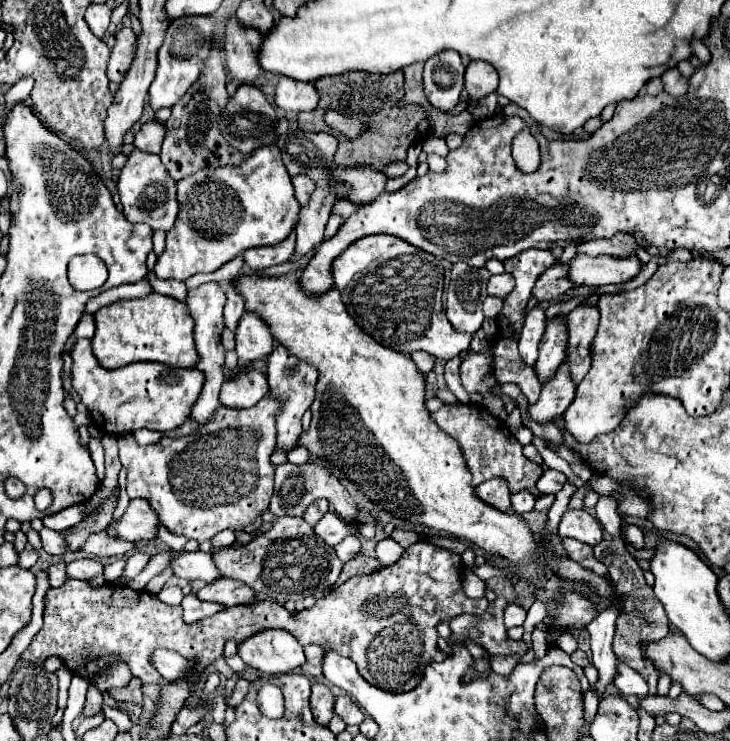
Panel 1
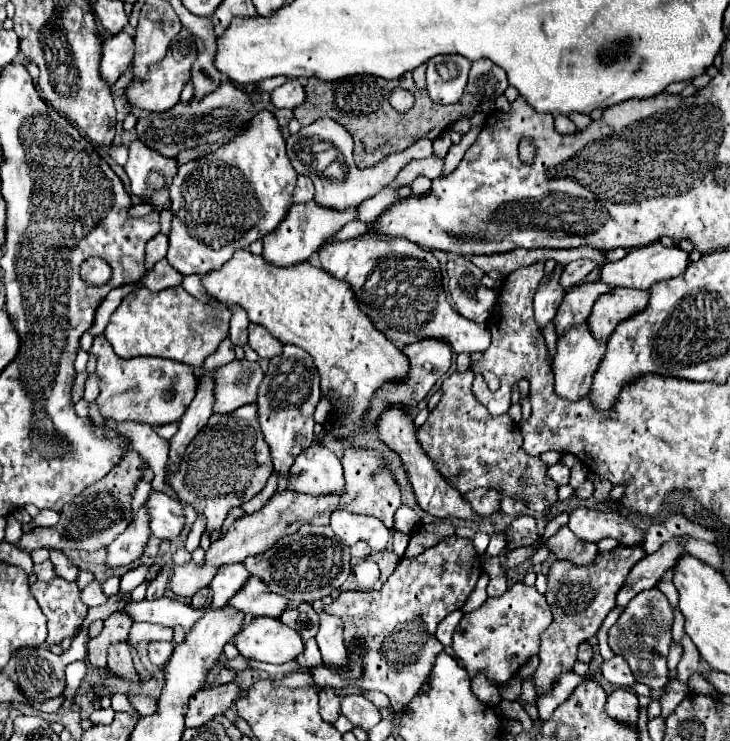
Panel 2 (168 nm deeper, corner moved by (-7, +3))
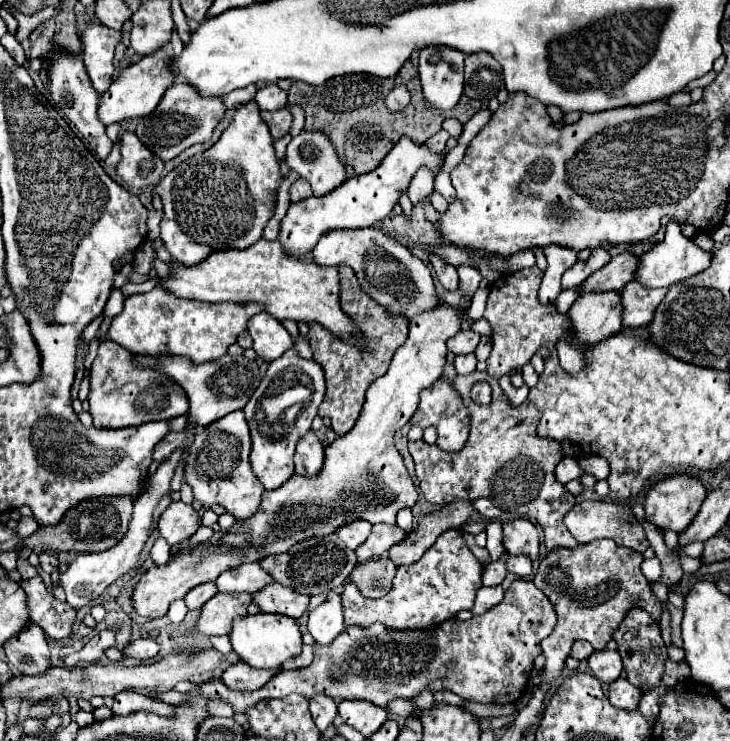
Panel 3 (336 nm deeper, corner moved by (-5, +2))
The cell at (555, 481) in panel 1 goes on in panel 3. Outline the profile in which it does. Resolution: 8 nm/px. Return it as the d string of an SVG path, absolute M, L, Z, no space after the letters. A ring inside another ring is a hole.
M564 457L564 459L558 463L558 467L556 467L556 479L558 479L560 483L568 483L568 481L578 479L578 477L582 477L582 475L584 475L584 471L580 469L580 465L578 465L578 461L576 461L574 457Z

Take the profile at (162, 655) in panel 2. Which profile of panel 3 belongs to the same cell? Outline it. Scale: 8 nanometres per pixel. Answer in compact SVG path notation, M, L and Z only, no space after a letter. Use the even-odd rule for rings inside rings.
M142 637L142 639L136 639L136 641L128 643L122 649L122 655L134 657L134 659L152 659L152 657L156 657L158 649L160 647L158 647L158 643L152 637Z

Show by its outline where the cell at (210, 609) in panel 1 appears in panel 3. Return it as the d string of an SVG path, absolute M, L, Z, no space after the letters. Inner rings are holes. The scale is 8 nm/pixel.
M204 583L204 585L198 585L194 587L192 591L188 591L188 595L184 597L188 609L200 609L208 599L212 599L214 595L218 593L218 587L216 583Z

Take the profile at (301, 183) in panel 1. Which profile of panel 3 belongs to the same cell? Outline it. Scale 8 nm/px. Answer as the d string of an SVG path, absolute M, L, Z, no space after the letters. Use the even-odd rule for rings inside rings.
M298 179L292 187L290 187L290 201L302 201L302 199L308 199L312 197L312 187L308 181L304 179Z

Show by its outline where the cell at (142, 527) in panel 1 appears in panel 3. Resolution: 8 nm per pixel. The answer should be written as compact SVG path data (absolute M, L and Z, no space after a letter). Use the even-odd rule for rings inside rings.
M182 501L170 503L170 507L162 513L158 521L160 535L170 543L178 545L186 539L190 539L202 525L200 515L192 509L192 505L186 505Z

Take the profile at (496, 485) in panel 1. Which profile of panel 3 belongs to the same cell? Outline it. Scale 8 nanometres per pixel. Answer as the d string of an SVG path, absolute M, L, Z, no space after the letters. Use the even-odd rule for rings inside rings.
M454 499L444 509L420 517L416 531L410 531L402 543L394 545L388 551L388 557L398 567L416 563L434 545L438 535L442 535L448 529L460 529L460 525L464 525L472 513L474 507L468 499Z

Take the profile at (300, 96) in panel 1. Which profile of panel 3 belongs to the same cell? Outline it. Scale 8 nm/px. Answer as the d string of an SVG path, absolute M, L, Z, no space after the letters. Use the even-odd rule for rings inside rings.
M276 83L274 85L266 85L262 89L258 89L254 101L258 103L260 109L266 109L266 111L274 111L274 109L282 109L288 105L286 101L286 91L282 91Z

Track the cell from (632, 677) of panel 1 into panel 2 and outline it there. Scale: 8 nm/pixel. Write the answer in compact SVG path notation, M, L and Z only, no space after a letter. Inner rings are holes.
M614 656L612 660L602 664L602 676L618 688L632 688L636 684L636 678L634 678L628 662L620 656Z

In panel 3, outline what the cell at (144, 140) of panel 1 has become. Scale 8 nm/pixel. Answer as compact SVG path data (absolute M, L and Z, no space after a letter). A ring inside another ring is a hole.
M174 83L170 89L166 89L166 95L160 99L158 107L140 119L136 127L138 139L162 161L170 161L176 155L180 155L186 147L194 143L204 143L212 137L214 127L224 117L224 105L220 97L202 99L194 89L186 87L186 83Z

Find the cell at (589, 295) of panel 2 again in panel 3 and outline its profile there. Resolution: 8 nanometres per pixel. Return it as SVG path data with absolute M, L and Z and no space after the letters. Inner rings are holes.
M622 253L622 255L614 255L610 263L606 263L606 267L602 267L600 271L596 271L594 275L590 275L590 279L586 279L586 283L582 283L582 293L590 293L590 291L620 291L622 287L626 287L626 283L630 283L636 275L640 261L636 255L630 253Z

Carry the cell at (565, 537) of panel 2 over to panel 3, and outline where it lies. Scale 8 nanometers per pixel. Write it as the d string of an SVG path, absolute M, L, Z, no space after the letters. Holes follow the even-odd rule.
M486 371L456 375L454 389L460 393L462 401L472 413L472 429L468 443L462 451L446 453L436 445L428 445L422 439L408 443L410 455L416 465L416 477L420 481L420 491L428 503L448 505L454 497L478 499L486 497L504 513L526 515L534 519L544 535L546 549L556 547L576 547L576 539L566 531L562 517L574 507L576 497L554 477L554 469L564 457L562 445L554 439L542 439L536 433L540 411L524 401L518 407L510 405L506 393L502 391L498 379L490 377ZM476 381L486 381L492 388L492 403L488 407L474 405L470 399L470 389Z

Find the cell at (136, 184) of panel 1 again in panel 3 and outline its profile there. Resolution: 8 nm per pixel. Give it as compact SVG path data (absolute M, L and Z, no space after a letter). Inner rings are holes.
M126 131L120 137L120 153L122 159L116 167L116 173L126 187L152 189L158 185L164 175L164 161L148 151L134 133Z

